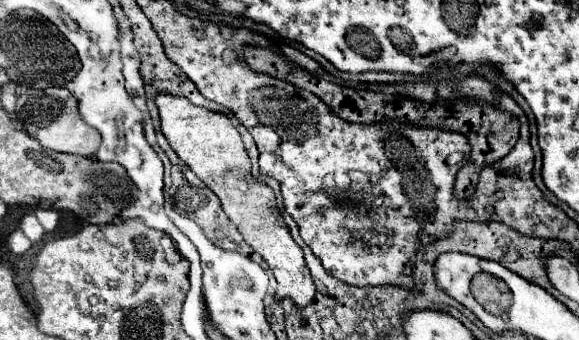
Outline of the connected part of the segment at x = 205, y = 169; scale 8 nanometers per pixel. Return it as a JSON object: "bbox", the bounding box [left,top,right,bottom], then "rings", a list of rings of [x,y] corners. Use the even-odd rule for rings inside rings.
{"bbox":[156,93,316,309],"rings":[[[164,93],[156,95],[156,105],[160,109],[162,133],[168,139],[170,147],[220,199],[222,209],[226,211],[230,221],[238,227],[244,241],[272,269],[278,281],[276,299],[278,301],[290,299],[298,309],[304,309],[308,303],[312,303],[312,297],[316,291],[310,279],[310,271],[304,263],[302,249],[294,243],[294,239],[288,233],[288,227],[276,207],[274,191],[252,177],[248,153],[230,117],[222,113],[212,113],[208,109],[200,109],[192,105],[186,97],[174,97]]]}

